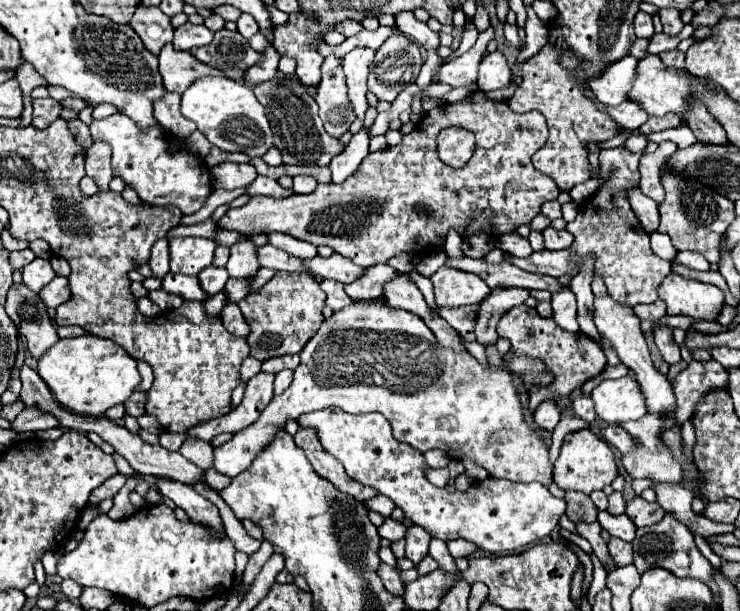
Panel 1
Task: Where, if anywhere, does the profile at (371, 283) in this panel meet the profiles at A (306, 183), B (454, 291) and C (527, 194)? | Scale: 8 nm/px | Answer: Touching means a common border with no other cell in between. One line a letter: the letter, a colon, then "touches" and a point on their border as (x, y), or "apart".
A: apart
B: apart
C: touches (375, 264)

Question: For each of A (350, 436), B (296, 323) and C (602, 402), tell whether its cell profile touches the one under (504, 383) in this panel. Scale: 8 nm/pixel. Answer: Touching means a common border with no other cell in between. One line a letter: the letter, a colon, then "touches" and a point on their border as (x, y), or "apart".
A: touches (365, 413)
B: touches (311, 337)
C: apart

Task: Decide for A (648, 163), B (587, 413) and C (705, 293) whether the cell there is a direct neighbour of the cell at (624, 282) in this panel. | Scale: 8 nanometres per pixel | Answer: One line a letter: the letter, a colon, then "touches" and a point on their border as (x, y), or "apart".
A: touches (638, 170)
B: apart
C: touches (659, 283)

